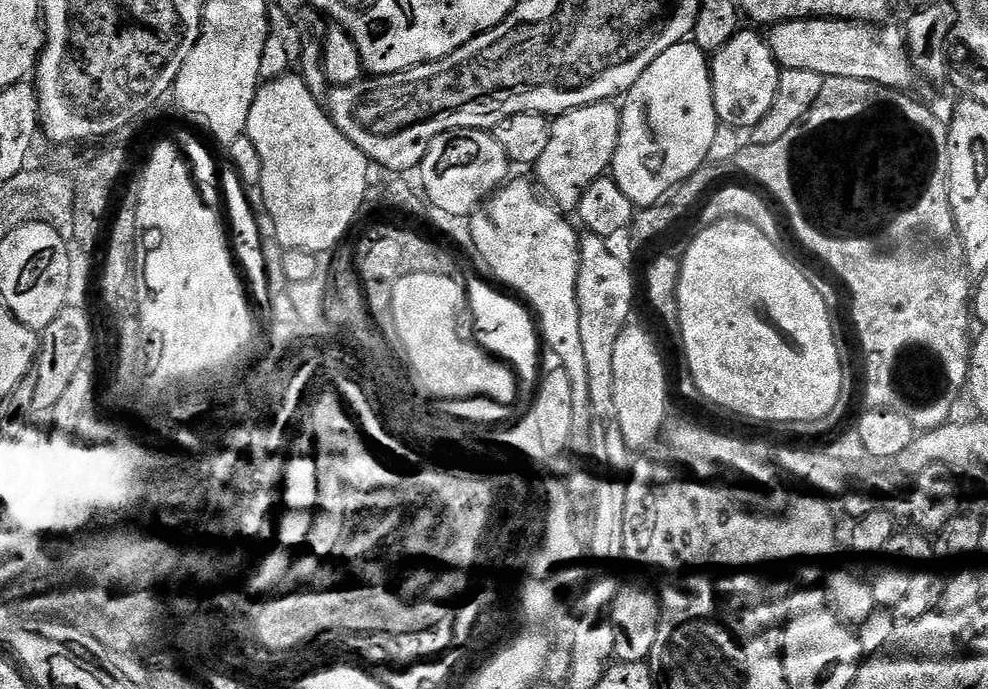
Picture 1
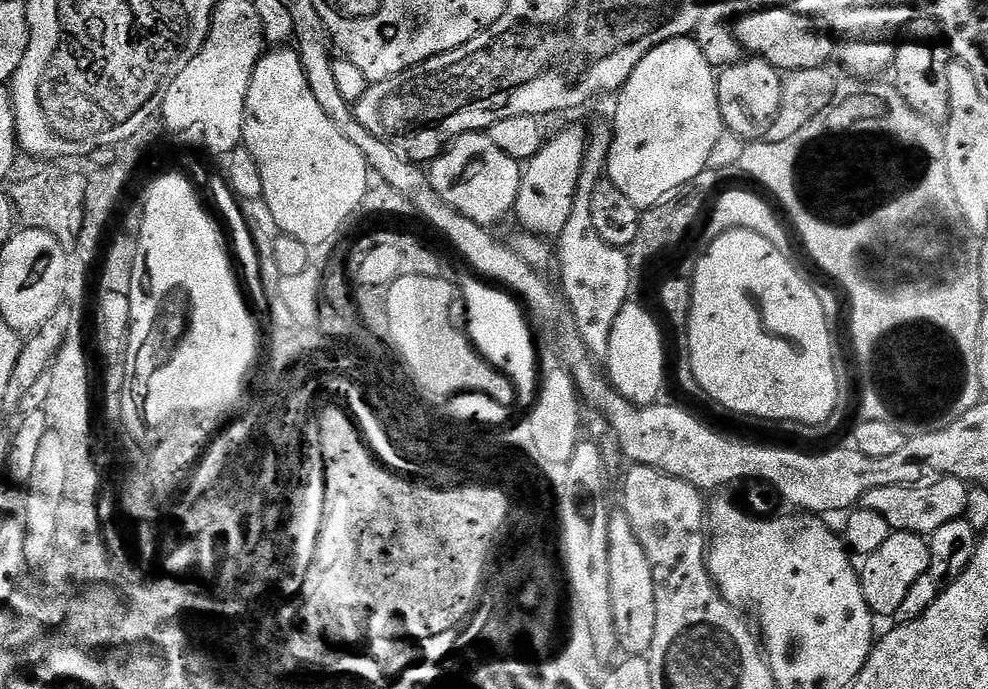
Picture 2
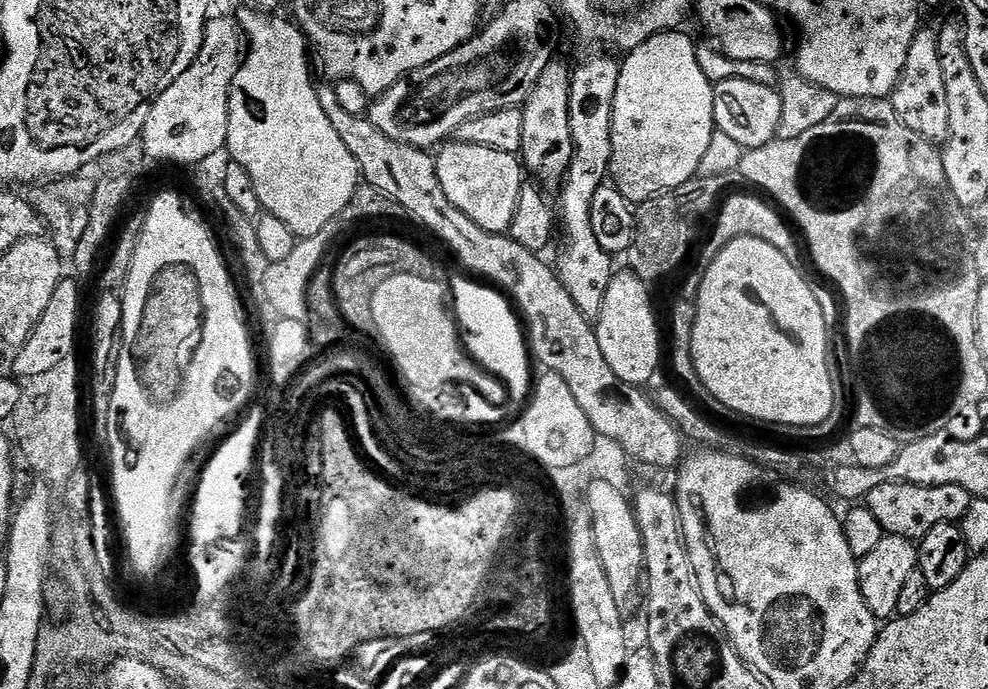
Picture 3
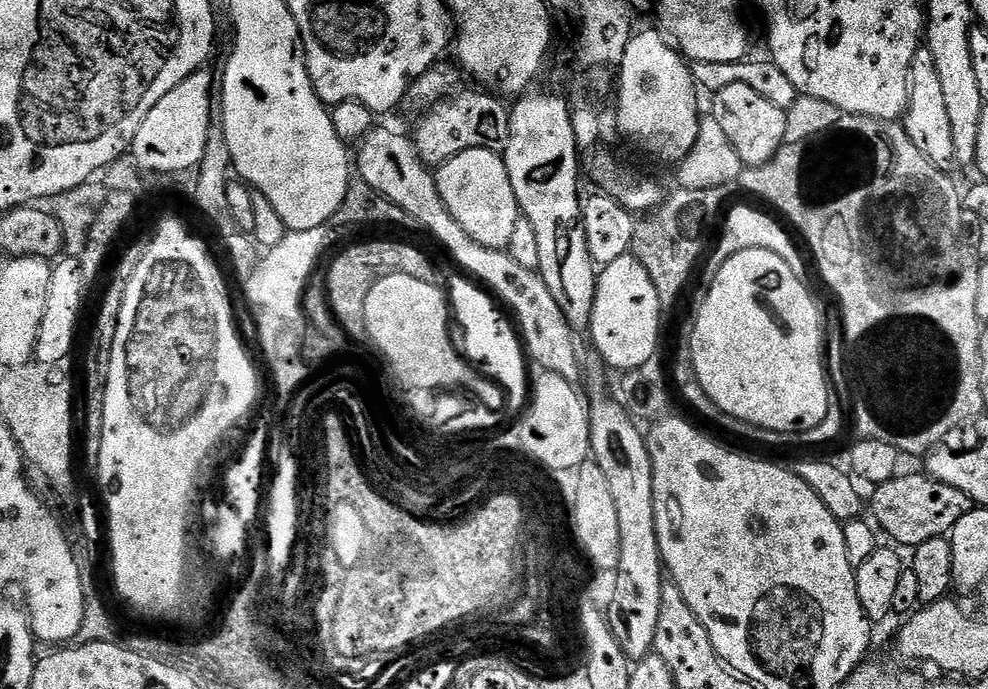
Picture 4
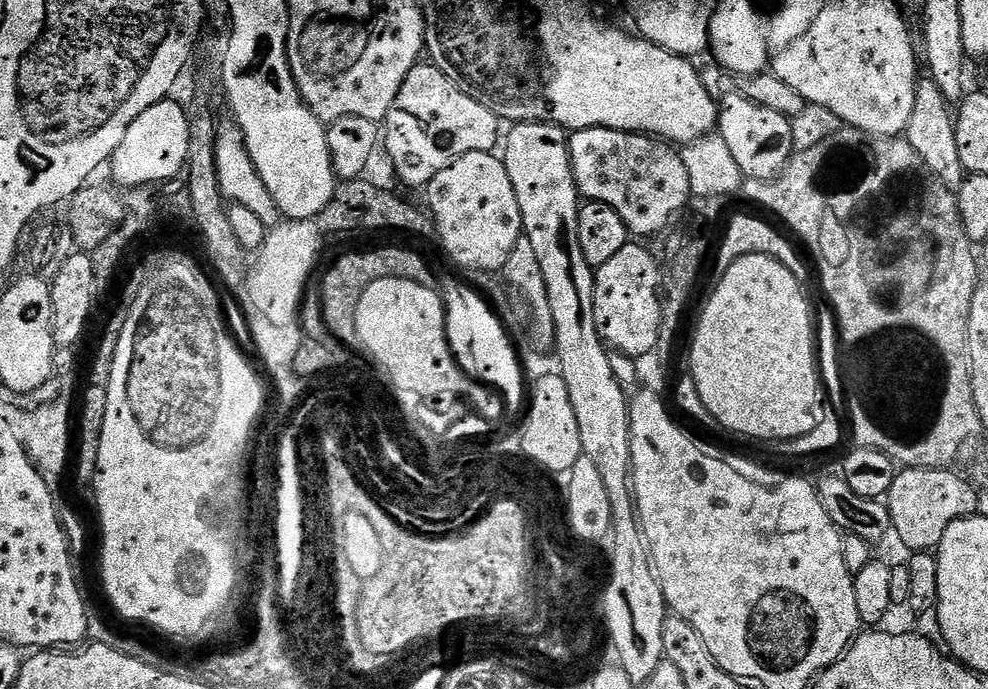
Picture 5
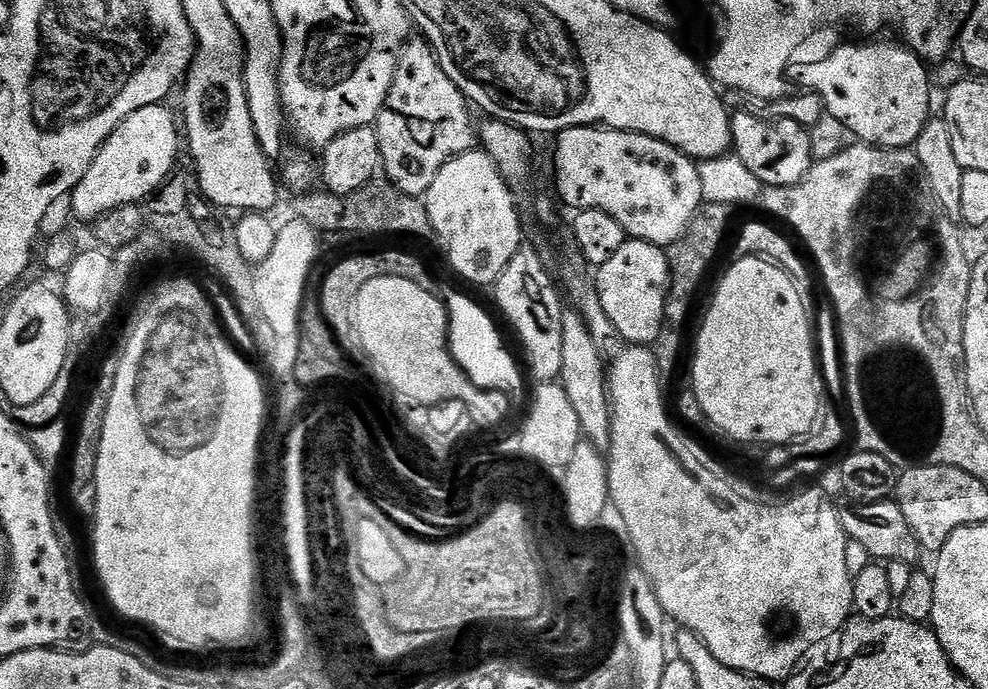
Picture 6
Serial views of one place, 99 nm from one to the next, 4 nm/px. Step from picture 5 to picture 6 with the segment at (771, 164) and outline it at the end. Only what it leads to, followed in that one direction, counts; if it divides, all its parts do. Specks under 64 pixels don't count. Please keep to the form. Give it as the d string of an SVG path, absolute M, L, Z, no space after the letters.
M740 112L731 117L732 147L731 151L758 178L761 185L769 188L789 188L808 173L814 161L812 147L808 141L808 132L798 122L779 118L759 120L752 112Z

